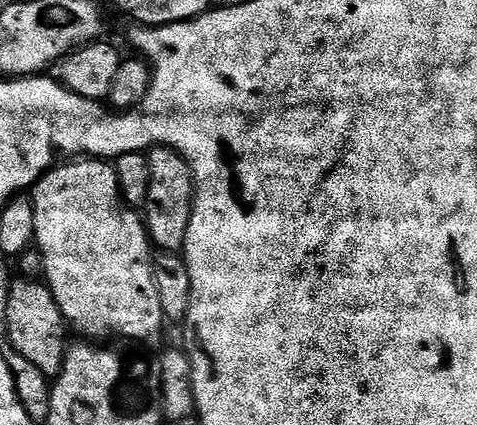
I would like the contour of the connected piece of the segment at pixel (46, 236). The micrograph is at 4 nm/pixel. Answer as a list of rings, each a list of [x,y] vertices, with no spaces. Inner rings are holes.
[[[68,160],[63,164],[52,167],[48,173],[36,181],[30,191],[32,207],[34,208],[34,224],[36,225],[35,249],[40,251],[44,258],[44,277],[49,292],[54,296],[58,308],[62,312],[65,323],[70,324],[80,334],[85,334],[88,340],[108,340],[111,334],[117,334],[120,338],[129,338],[132,342],[148,342],[160,334],[160,329],[166,326],[166,319],[162,312],[162,304],[158,300],[158,288],[154,288],[154,272],[152,260],[154,247],[148,236],[148,227],[141,215],[133,207],[125,202],[120,194],[120,185],[116,176],[115,165],[104,160]]]

